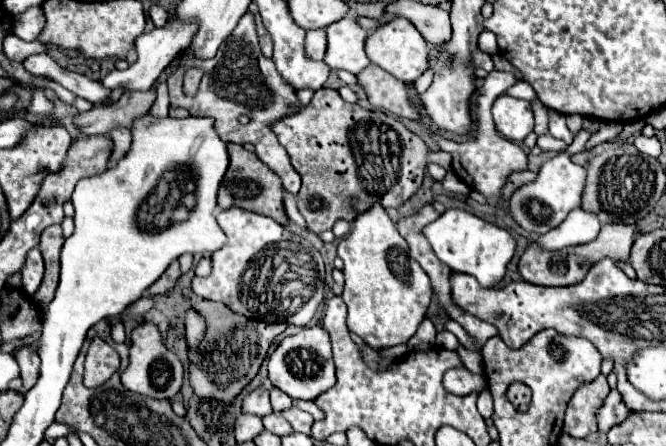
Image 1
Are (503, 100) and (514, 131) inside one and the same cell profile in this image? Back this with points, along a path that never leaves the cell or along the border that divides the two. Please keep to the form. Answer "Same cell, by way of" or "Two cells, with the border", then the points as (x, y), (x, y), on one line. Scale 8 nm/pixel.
Same cell, by way of (517, 114)

